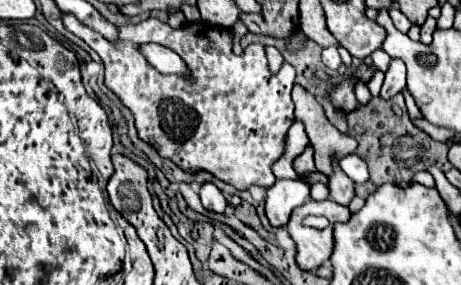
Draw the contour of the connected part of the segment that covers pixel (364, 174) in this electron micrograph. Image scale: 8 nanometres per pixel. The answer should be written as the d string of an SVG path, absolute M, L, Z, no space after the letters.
M355 153L343 157L341 167L343 167L343 171L345 171L355 183L365 183L365 181L369 179L369 171L367 171L365 163L363 163Z

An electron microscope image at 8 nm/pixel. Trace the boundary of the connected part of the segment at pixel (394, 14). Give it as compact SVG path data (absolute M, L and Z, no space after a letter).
M391 7L391 9L389 9L389 15L391 15L395 27L397 27L401 33L407 33L407 31L409 31L411 21L409 21L409 19L407 19L407 17L397 9L397 7Z

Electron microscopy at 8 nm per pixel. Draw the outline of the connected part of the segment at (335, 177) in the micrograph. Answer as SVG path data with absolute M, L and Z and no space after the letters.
M333 157L333 175L329 175L329 199L339 203L339 205L349 205L353 199L353 181L339 169L337 159Z

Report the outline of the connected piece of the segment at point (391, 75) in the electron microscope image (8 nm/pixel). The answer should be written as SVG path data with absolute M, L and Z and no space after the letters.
M393 59L389 65L389 71L385 73L385 83L381 87L381 97L383 99L391 99L393 95L401 93L405 89L405 65L401 63L401 59Z

